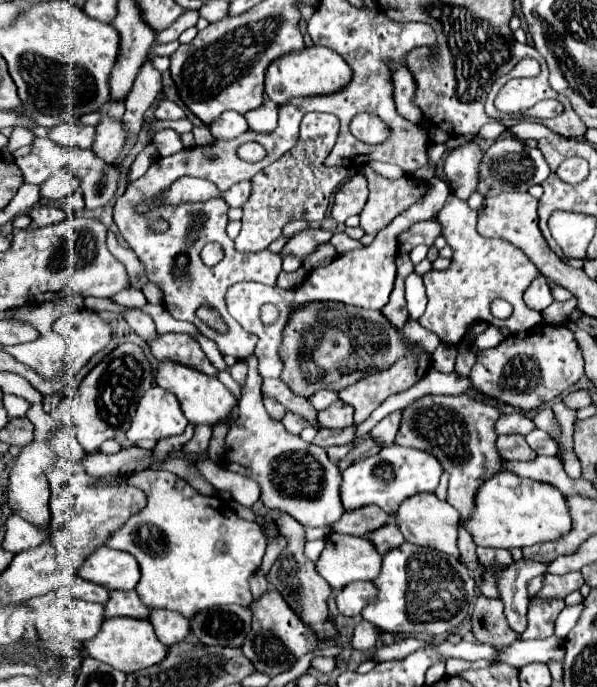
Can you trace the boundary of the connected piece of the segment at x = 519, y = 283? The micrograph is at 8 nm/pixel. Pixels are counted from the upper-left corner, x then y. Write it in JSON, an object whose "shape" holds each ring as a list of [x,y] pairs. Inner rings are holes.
{"shape":[[[453,194],[447,198],[437,220],[441,224],[443,238],[453,250],[453,260],[447,270],[431,270],[423,276],[429,298],[427,310],[419,318],[419,324],[423,328],[435,332],[445,344],[457,344],[465,338],[467,328],[477,320],[489,322],[493,326],[507,326],[511,332],[515,332],[515,328],[521,328],[521,322],[524,323],[524,331],[542,323],[541,313],[527,308],[523,302],[523,292],[537,276],[537,268],[519,248],[503,240],[481,238],[475,232],[477,212]],[[495,298],[507,298],[507,302],[511,302],[513,314],[507,320],[497,320],[491,316],[489,304]]]}

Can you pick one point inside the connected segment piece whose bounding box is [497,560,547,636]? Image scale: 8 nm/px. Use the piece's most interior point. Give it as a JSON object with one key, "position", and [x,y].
{"position":[512,581]}

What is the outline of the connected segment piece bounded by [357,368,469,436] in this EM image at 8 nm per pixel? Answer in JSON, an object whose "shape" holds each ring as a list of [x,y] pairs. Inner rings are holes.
{"shape":[[[431,368],[429,374],[421,382],[417,382],[413,388],[399,392],[397,396],[389,396],[389,400],[385,400],[363,424],[357,426],[357,436],[367,434],[389,412],[393,412],[397,408],[407,408],[411,402],[415,402],[427,394],[431,394],[431,396],[435,396],[435,394],[463,394],[467,390],[469,390],[469,378],[457,378],[455,372],[441,374],[435,368]]]}

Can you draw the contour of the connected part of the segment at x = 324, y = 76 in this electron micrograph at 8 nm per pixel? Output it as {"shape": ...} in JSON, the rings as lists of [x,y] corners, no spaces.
{"shape":[[[309,46],[301,52],[293,52],[289,56],[281,56],[269,64],[265,70],[265,94],[275,104],[285,104],[291,98],[299,96],[315,96],[315,94],[331,94],[341,90],[351,78],[351,68],[345,60],[331,48],[325,46]]]}

